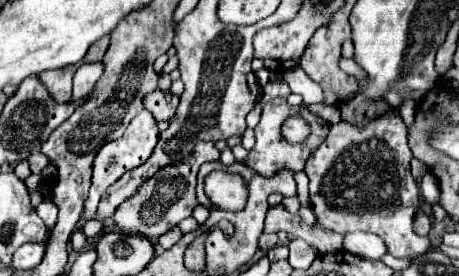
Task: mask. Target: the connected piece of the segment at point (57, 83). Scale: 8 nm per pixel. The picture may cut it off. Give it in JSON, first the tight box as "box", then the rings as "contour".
{"box":[39,65,79,103],"contour":[[[71,65],[67,69],[55,69],[55,71],[47,71],[47,73],[39,75],[39,81],[49,91],[53,101],[65,103],[71,99],[71,81],[73,81],[73,75],[77,69],[79,69],[79,65]]]}

